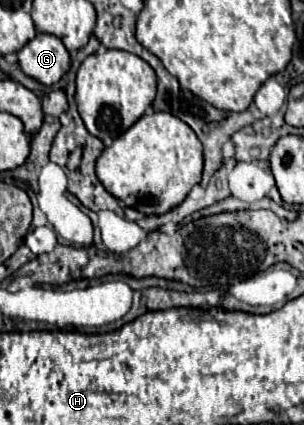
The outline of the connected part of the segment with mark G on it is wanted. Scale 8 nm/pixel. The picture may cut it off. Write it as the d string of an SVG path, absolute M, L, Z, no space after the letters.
M38 33L18 51L18 63L28 77L44 85L54 85L68 73L70 55L58 37Z

